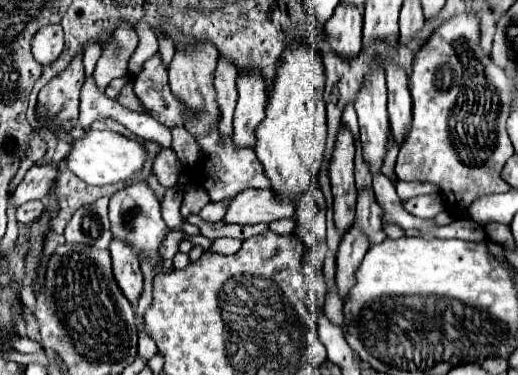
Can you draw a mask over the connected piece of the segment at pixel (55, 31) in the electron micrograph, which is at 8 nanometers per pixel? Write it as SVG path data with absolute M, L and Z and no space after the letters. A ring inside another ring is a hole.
M61 25L41 27L41 31L37 31L37 35L31 41L31 49L33 49L33 57L41 65L53 63L63 51L63 29L61 29Z

